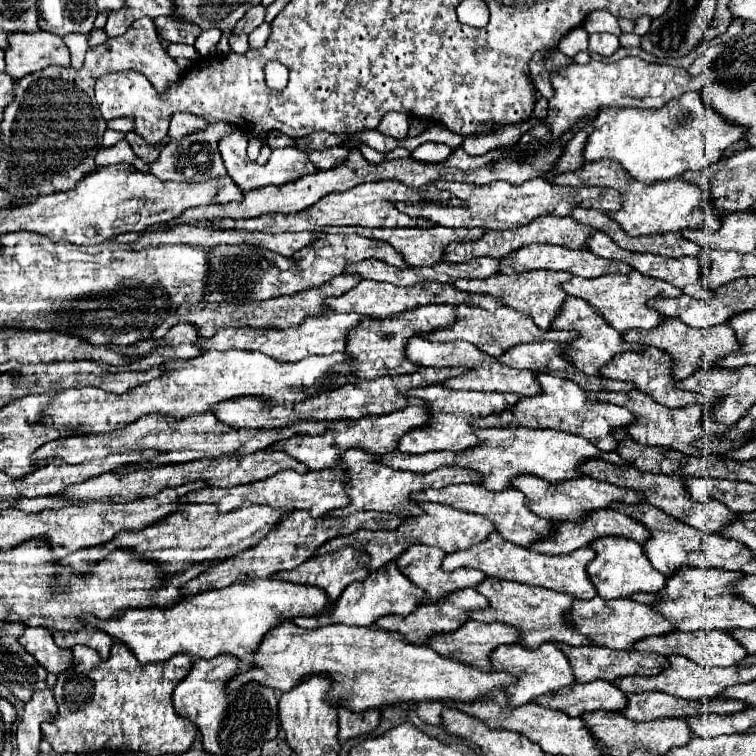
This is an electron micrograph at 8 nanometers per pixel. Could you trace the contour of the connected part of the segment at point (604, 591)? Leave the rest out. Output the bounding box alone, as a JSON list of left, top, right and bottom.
[587,536,665,598]

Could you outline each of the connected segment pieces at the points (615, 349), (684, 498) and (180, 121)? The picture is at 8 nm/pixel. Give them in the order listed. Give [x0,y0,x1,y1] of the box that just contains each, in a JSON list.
[[551,296,643,376],[579,460,735,532],[169,114,207,140]]

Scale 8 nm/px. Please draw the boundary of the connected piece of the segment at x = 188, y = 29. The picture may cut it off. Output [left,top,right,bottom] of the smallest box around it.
[153,16,201,44]

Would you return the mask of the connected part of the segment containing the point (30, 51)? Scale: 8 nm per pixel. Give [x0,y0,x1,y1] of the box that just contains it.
[5,32,69,78]

